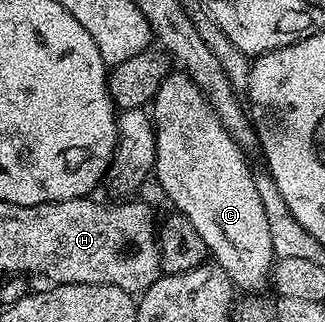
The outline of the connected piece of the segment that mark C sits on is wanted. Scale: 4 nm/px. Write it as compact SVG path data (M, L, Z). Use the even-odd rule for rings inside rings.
M173 70L164 82L157 89L157 95L151 101L151 115L153 117L153 130L157 133L157 163L155 165L155 180L161 183L161 188L165 191L165 196L174 204L176 211L180 213L184 219L191 222L191 226L195 226L195 230L199 234L199 238L203 238L205 245L209 247L209 256L223 270L227 270L227 274L231 278L234 289L240 290L245 294L261 294L264 288L268 289L271 284L273 274L273 247L271 246L271 230L267 230L267 214L263 211L263 202L259 198L259 186L255 186L254 169L249 169L246 153L242 152L241 147L233 141L231 134L227 134L227 130L223 126L223 122L219 122L219 118L212 105L209 104L209 97L201 92L199 86L195 84L192 78L184 71Z

